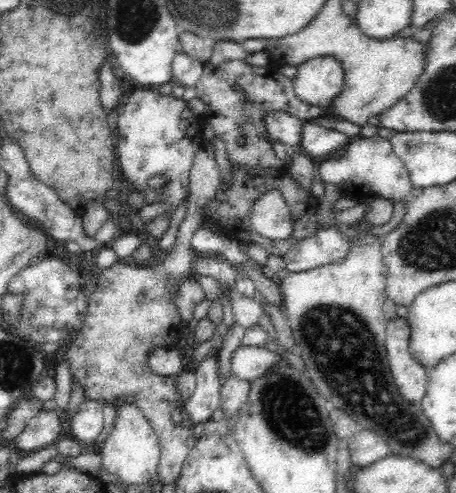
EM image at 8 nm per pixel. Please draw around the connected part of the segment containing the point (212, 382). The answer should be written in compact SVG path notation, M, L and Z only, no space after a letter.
M206 355L206 359L195 369L196 389L192 398L182 403L182 411L188 413L191 423L206 423L218 409L221 401L218 379L217 355Z

